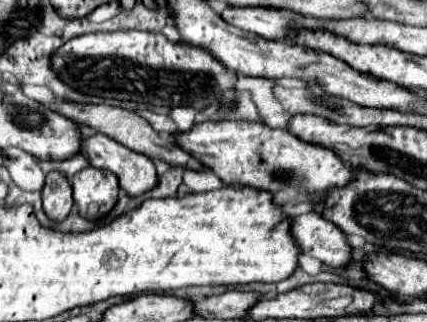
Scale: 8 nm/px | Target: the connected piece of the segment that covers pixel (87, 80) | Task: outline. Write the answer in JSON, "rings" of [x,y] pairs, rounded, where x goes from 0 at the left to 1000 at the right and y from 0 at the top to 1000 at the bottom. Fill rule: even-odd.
{"rings":[[[279,93],[279,99],[227,99],[176,112],[152,143],[143,143],[119,174],[119,211],[157,267],[237,304],[274,304],[274,311],[311,311],[326,323],[358,329],[457,329],[461,342],[480,342],[489,329],[527,323],[513,298],[527,273],[550,273],[555,230],[541,230],[518,193],[508,193],[485,155],[466,149],[429,149],[419,137],[396,130],[382,106],[349,106],[326,93]]]}

